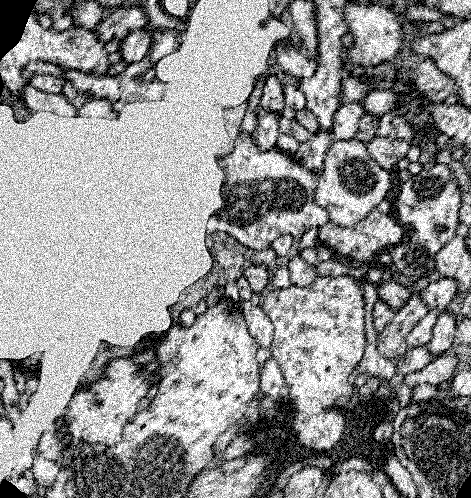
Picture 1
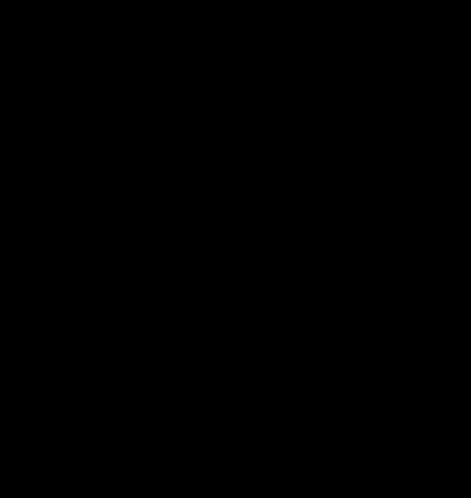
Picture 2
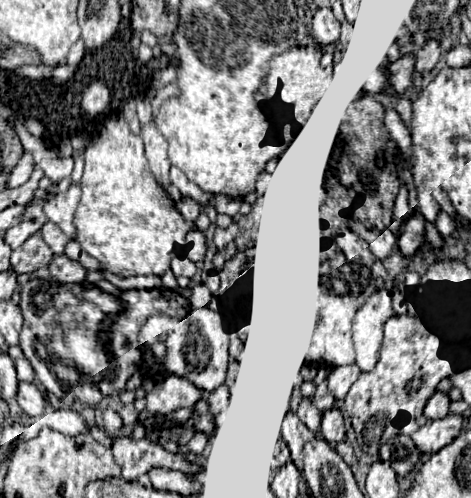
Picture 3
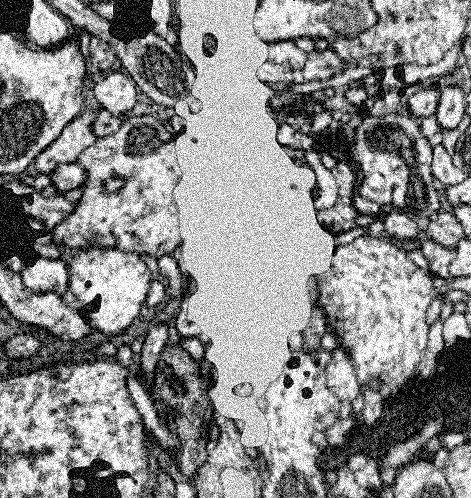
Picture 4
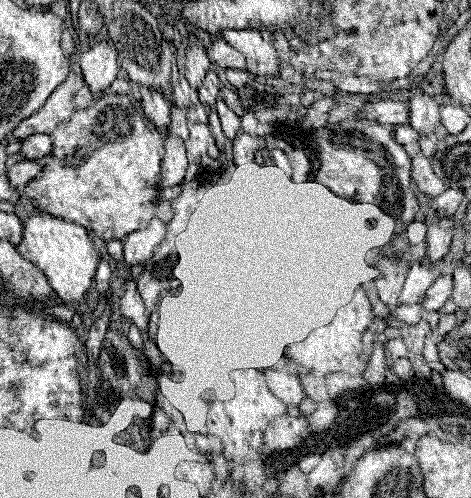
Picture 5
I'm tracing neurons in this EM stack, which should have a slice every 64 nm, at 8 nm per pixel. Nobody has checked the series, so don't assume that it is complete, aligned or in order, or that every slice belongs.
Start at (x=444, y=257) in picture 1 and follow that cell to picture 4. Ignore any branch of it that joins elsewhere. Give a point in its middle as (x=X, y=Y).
(x=442, y=169)

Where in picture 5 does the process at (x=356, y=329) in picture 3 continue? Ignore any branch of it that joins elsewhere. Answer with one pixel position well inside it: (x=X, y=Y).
(x=142, y=246)

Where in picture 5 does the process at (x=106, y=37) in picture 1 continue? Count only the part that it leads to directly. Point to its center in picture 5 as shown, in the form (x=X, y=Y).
(x=58, y=111)

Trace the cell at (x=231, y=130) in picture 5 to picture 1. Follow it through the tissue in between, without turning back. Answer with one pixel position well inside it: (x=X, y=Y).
(x=345, y=127)

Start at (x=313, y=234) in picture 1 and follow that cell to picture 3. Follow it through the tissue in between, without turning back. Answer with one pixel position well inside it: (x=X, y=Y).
(x=199, y=296)

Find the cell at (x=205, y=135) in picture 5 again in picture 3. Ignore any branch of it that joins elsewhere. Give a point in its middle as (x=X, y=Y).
(x=306, y=409)

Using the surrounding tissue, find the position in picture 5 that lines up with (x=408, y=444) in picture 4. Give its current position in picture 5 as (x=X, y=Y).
(x=373, y=433)

